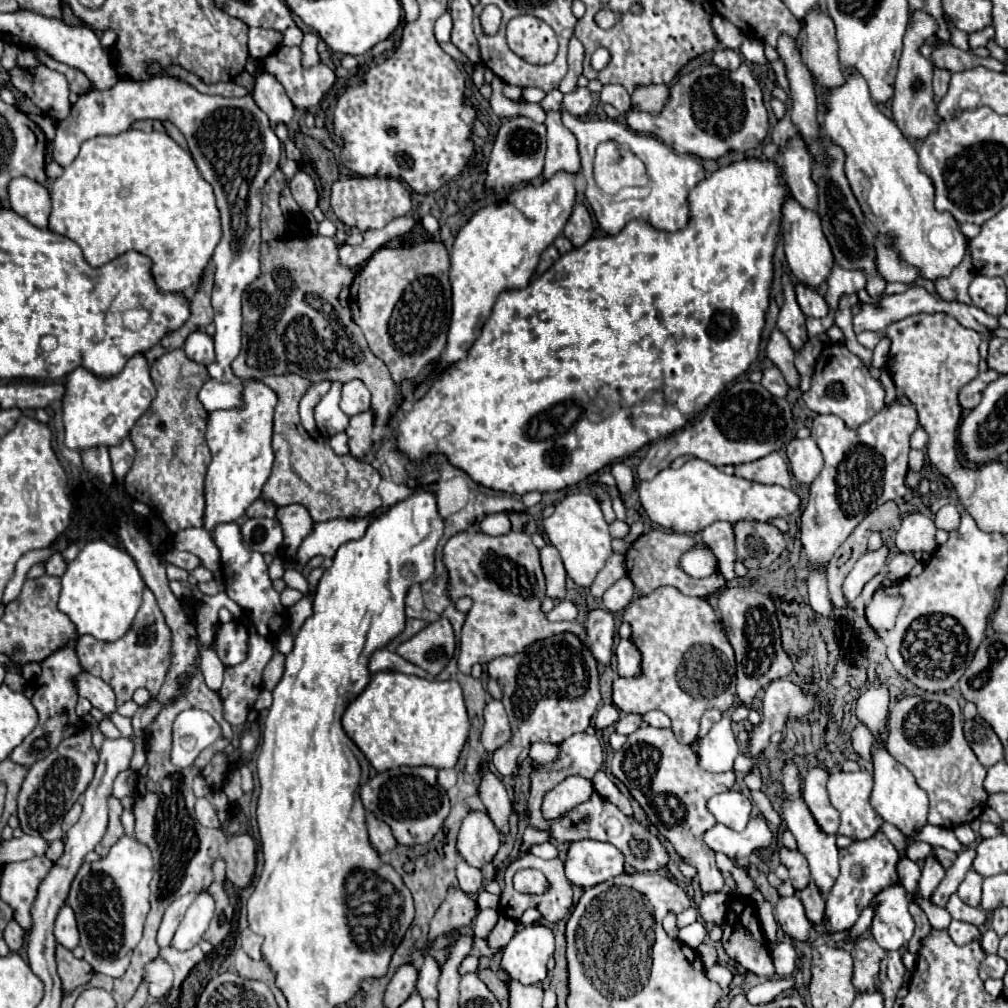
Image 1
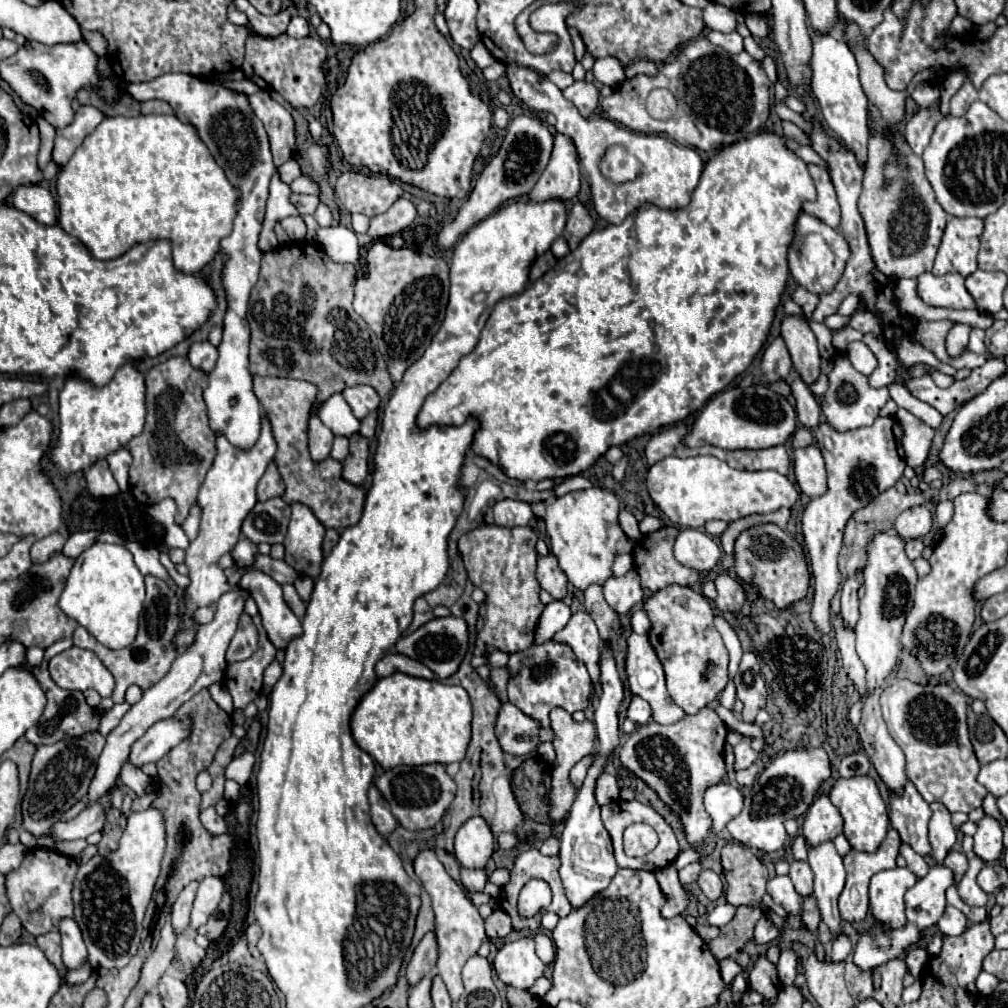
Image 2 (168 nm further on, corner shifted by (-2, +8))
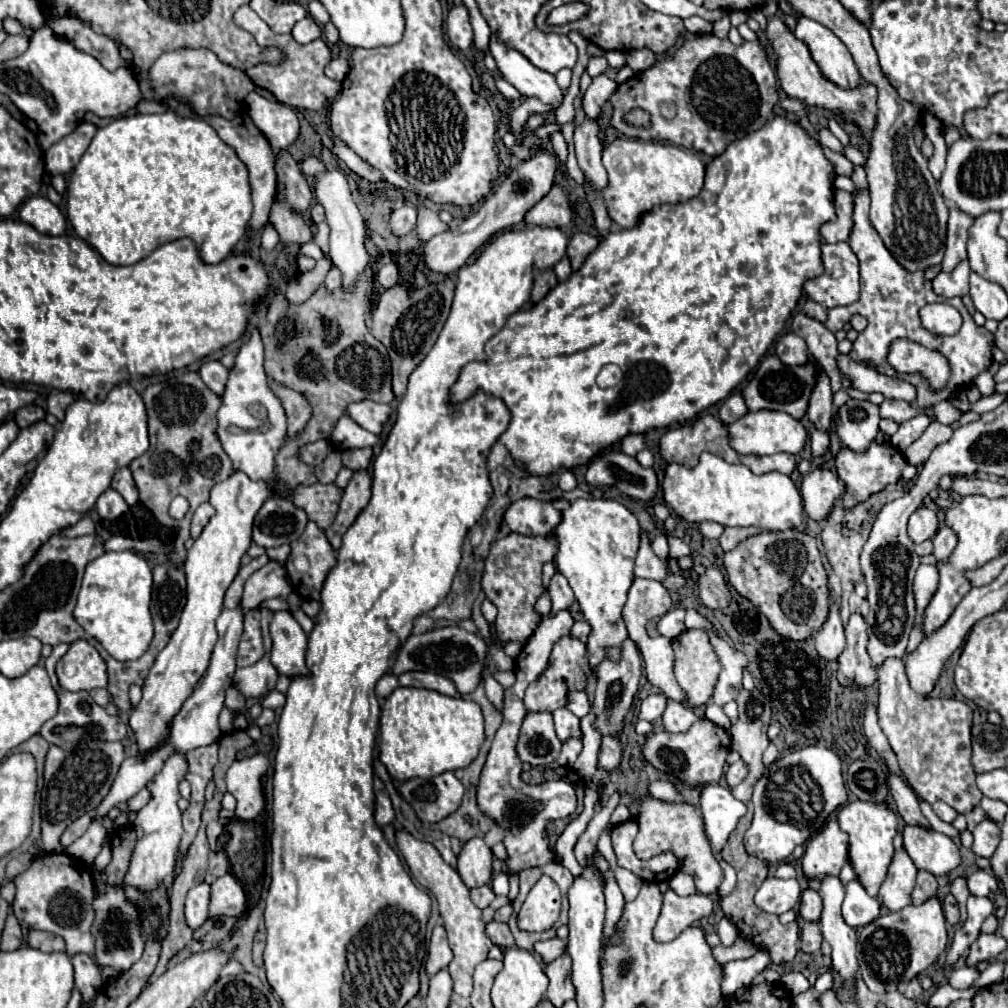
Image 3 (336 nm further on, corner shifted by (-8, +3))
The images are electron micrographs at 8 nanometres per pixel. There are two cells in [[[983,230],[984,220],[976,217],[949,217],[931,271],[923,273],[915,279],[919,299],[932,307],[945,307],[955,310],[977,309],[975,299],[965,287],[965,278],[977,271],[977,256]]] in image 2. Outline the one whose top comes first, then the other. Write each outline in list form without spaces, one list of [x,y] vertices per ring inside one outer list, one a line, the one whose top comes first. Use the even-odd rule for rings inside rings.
[[[949,217],[931,273],[936,277],[959,273],[963,278],[975,273],[984,220],[976,217]]]
[[[926,272],[916,277],[916,291],[919,299],[927,305],[955,310],[977,309],[977,303],[965,287],[965,278],[959,273],[936,277]]]

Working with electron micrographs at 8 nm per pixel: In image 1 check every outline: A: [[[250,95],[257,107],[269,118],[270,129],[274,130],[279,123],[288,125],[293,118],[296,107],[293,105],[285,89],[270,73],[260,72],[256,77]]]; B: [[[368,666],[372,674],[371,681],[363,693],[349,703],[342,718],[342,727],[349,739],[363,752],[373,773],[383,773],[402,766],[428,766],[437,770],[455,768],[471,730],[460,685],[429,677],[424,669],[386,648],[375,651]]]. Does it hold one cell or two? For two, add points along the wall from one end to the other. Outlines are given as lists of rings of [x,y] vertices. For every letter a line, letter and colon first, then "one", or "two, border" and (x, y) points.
A: one
B: two, border (372, 674), (380, 670), (395, 670), (406, 674), (428, 677)

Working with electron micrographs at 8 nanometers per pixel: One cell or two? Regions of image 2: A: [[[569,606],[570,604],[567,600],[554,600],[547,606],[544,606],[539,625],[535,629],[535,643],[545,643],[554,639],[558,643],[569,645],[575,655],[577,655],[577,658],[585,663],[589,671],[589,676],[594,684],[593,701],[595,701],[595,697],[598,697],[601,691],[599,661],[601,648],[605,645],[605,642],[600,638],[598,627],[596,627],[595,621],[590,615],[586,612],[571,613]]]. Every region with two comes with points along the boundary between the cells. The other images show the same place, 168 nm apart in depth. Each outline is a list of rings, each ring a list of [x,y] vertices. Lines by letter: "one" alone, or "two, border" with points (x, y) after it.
A: two, border (572, 613), (563, 626), (553, 638)

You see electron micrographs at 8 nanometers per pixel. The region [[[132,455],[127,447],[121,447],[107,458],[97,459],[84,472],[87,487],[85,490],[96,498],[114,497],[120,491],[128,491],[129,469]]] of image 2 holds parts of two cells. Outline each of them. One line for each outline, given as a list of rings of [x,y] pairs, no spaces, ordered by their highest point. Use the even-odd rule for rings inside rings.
[[[121,447],[107,456],[106,460],[120,491],[128,491],[130,488],[129,469],[132,463],[132,455],[129,449],[127,447]]]
[[[106,458],[97,459],[91,467],[84,472],[87,487],[85,490],[96,498],[114,497],[120,493],[115,477],[111,472]]]

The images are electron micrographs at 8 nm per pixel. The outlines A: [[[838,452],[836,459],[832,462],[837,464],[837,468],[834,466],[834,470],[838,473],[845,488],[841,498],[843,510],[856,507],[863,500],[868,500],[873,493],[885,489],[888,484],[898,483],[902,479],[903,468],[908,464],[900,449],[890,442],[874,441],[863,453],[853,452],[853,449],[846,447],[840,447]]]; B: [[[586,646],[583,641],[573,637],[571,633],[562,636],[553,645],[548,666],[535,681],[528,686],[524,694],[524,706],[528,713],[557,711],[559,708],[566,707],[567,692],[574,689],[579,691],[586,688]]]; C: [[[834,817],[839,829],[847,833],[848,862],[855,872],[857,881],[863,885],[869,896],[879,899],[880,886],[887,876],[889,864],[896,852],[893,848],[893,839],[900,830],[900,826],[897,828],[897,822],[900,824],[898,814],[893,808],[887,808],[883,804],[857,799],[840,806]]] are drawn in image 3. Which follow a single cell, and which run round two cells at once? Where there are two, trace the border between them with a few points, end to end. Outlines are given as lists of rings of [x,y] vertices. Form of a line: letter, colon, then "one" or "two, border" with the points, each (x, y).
A: one
B: one
C: one

